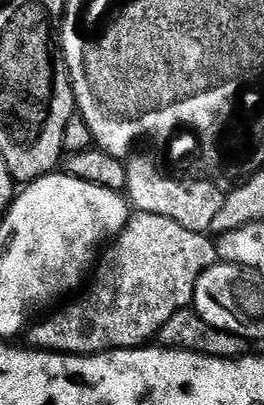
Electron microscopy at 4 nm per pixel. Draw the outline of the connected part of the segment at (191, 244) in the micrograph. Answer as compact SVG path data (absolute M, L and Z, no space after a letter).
M135 212L122 232L109 242L108 248L97 258L96 268L85 286L86 294L83 297L75 296L75 301L64 306L59 313L51 312L47 321L39 320L31 324L28 329L29 344L39 351L71 355L89 355L111 349L137 349L145 346L149 342L146 340L149 337L157 338L164 323L168 323L168 319L172 319L172 315L179 312L181 305L178 304L185 293L187 296L191 292L195 279L209 265L218 261L215 242L208 238L206 233L188 231L188 227L180 227L175 221L164 219L160 215Z

